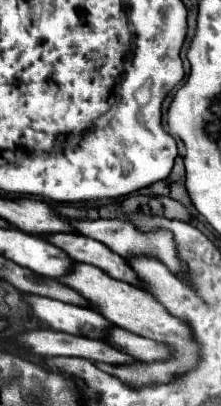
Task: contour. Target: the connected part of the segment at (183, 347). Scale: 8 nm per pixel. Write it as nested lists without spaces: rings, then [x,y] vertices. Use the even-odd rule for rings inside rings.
[[[75,264],[69,274],[61,276],[59,282],[71,290],[75,290],[77,294],[81,294],[89,308],[93,308],[95,312],[99,312],[101,316],[105,316],[109,322],[113,322],[119,328],[125,328],[137,336],[145,336],[151,338],[155,342],[161,342],[165,346],[169,346],[169,360],[163,362],[135,362],[135,364],[105,364],[105,362],[97,362],[97,366],[101,370],[105,370],[107,374],[113,374],[115,378],[123,378],[123,382],[129,382],[129,386],[141,388],[145,384],[153,384],[153,382],[171,382],[175,380],[179,374],[187,372],[189,368],[193,368],[197,364],[197,346],[191,340],[191,330],[185,322],[177,320],[175,316],[171,316],[151,294],[147,294],[145,290],[139,290],[133,284],[121,282],[111,278],[109,274],[101,272],[95,266],[89,264]]]

